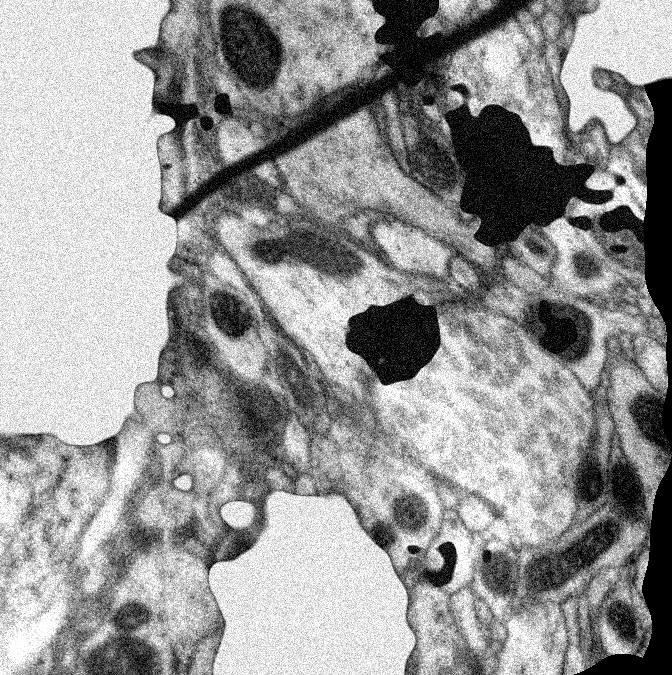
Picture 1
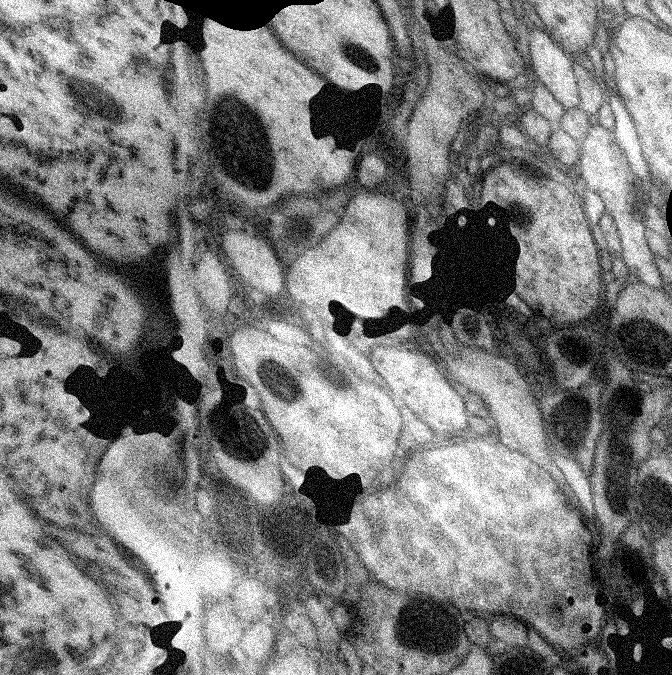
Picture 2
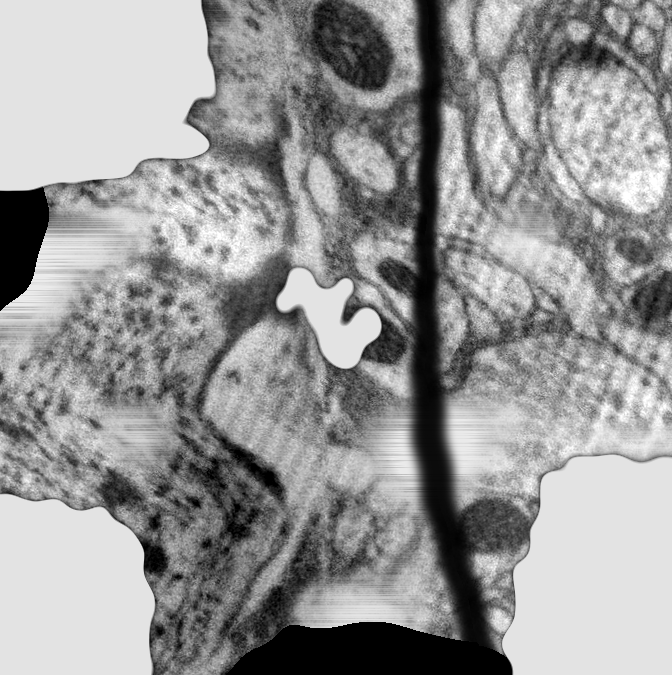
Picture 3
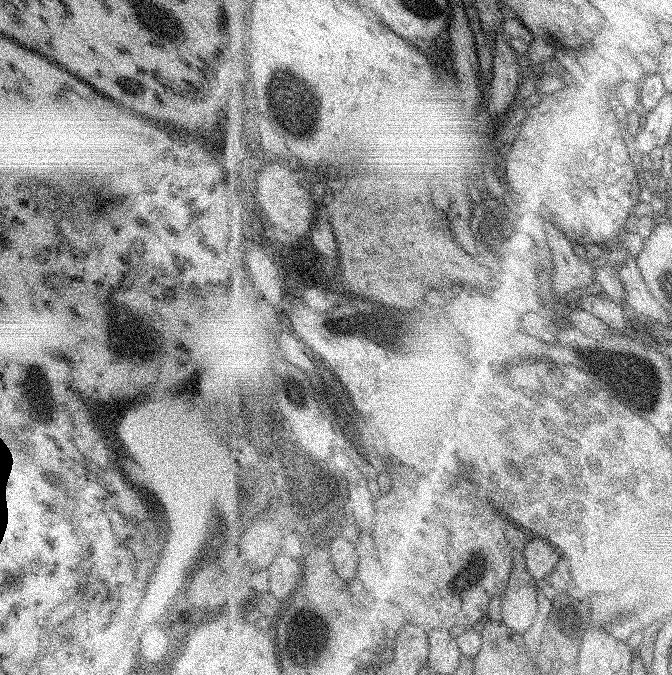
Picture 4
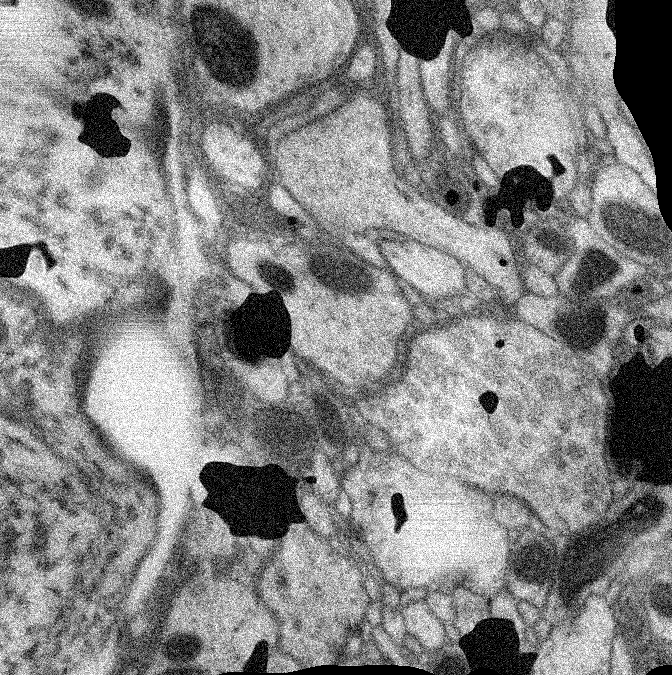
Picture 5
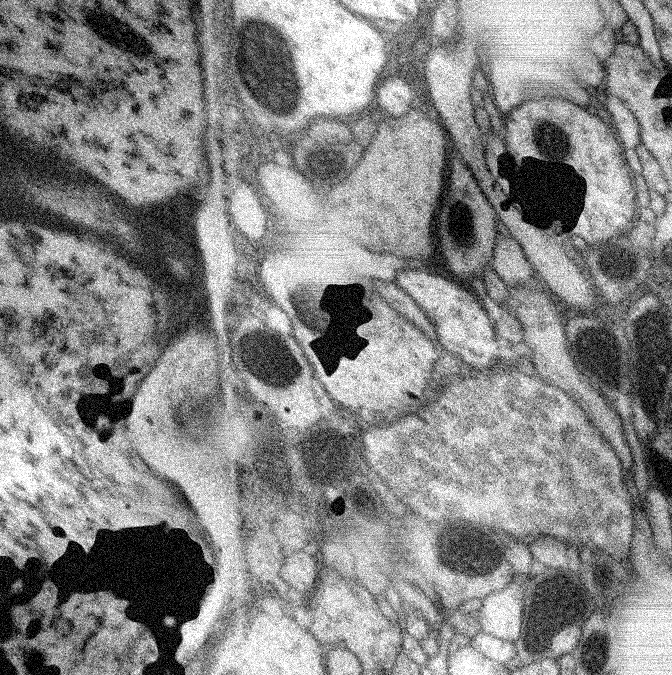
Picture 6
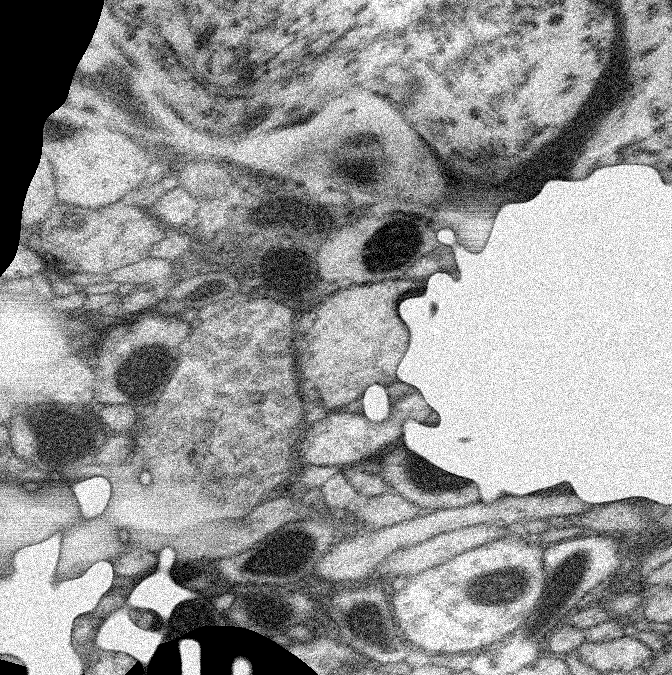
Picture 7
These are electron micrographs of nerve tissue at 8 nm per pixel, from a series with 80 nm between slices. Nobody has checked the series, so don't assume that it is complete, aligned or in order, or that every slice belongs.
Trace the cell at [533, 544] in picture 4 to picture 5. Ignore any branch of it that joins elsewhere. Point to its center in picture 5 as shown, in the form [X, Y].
[512, 513]

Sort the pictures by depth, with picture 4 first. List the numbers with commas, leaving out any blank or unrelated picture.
4, 1, 5, 3, 2, 6, 7

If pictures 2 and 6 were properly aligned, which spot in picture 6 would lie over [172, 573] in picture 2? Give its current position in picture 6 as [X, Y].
[211, 504]

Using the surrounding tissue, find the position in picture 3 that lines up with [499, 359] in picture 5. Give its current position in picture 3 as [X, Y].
[571, 370]

